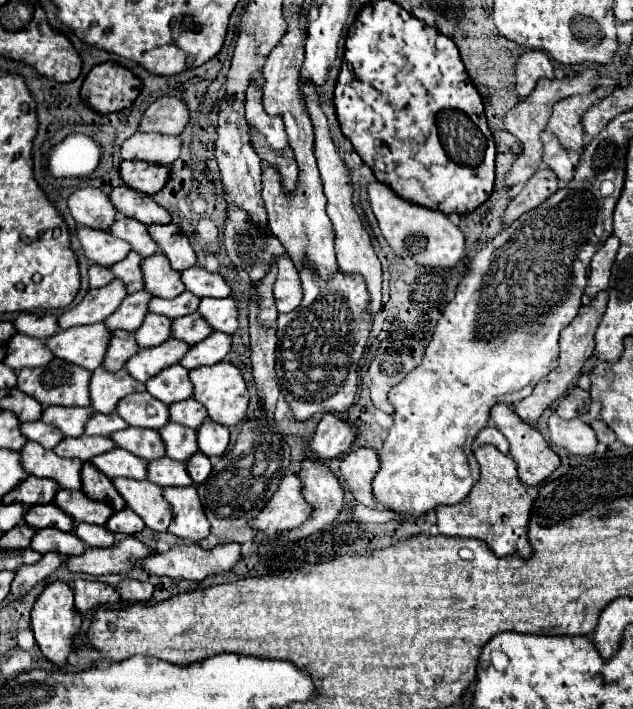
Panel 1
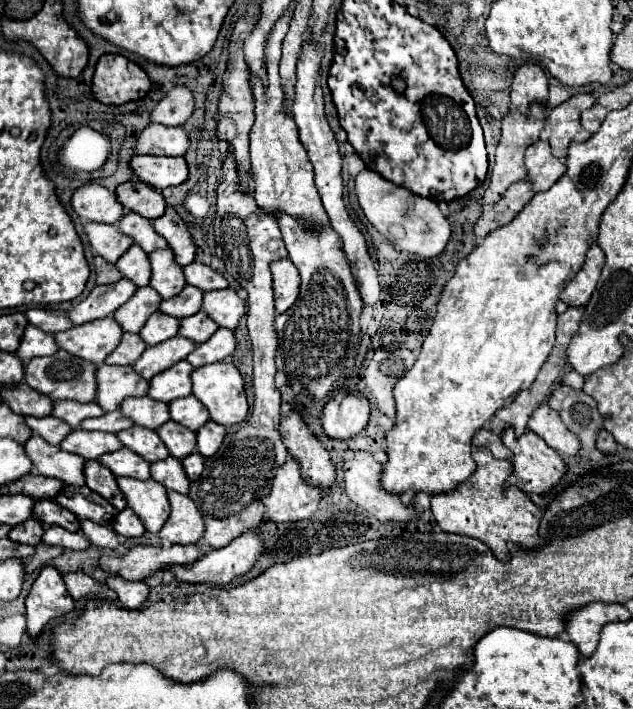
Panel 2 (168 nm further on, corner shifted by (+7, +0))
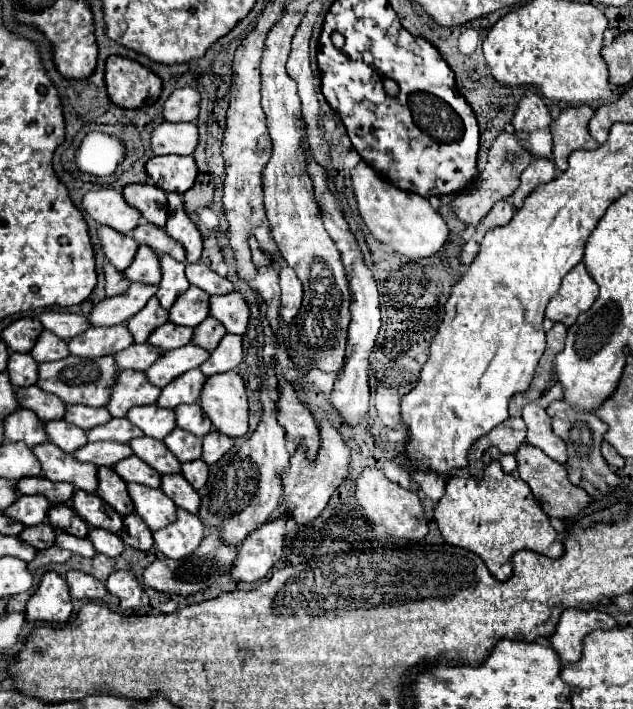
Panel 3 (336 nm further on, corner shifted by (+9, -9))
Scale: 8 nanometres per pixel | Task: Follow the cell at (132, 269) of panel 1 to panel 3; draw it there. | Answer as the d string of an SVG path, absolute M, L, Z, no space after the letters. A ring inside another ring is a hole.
M139 245L139 251L125 271L125 277L129 281L139 281L139 283L151 283L157 285L161 281L161 265L159 265L159 255L155 255L147 245Z

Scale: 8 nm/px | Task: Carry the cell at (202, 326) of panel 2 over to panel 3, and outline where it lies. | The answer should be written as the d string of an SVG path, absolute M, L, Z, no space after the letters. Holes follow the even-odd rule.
M207 317L203 323L199 323L195 327L195 341L193 343L211 353L221 343L221 339L225 335L227 335L227 329L215 317Z

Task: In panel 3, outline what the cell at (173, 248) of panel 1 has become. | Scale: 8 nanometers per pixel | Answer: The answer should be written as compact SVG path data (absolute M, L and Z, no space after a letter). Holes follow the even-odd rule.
M167 193L169 199L169 219L165 225L165 231L179 241L187 251L187 263L195 263L201 257L203 239L197 229L197 225L187 217L185 203L181 193Z

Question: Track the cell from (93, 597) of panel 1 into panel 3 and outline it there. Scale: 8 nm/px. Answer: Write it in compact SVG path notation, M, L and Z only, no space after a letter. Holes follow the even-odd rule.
M69 571L67 583L69 583L73 599L99 599L99 601L103 601L109 595L105 585L97 577L87 575L83 571Z

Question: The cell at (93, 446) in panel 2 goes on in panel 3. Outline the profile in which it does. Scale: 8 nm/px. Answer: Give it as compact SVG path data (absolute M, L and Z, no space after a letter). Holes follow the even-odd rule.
M99 441L99 443L87 443L81 449L77 449L75 453L77 461L85 461L85 463L95 463L97 467L105 465L105 467L113 467L115 463L119 463L121 459L127 459L133 455L133 451L129 449L127 443L115 443L115 441Z

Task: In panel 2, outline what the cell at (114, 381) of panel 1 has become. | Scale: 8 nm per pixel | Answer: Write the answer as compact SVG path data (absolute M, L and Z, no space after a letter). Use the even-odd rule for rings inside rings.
M107 366L97 368L97 396L95 402L103 412L117 410L129 396L145 396L149 388L147 380L141 380L131 366Z

